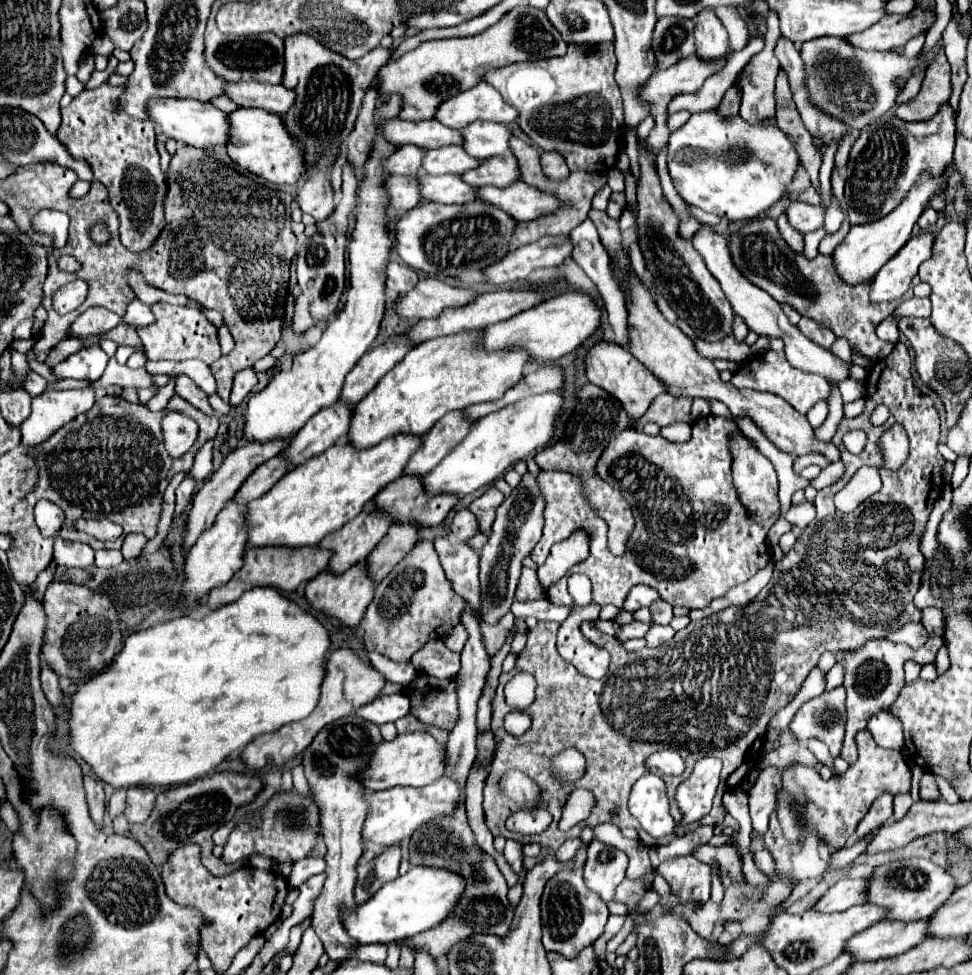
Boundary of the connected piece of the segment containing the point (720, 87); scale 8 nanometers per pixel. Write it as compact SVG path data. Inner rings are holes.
M763 36L751 38L747 48L741 50L741 52L733 52L727 58L727 64L721 68L721 72L709 76L701 90L693 92L693 94L681 94L681 96L673 98L673 102L669 104L669 114L679 112L679 110L687 110L687 112L693 114L693 112L705 112L705 110L715 108L721 102L725 90L733 86L733 82L735 82L737 74L743 70L743 66L751 60L753 54L761 52L763 48L765 48Z

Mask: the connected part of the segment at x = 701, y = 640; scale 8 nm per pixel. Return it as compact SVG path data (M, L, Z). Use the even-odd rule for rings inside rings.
M899 342L885 360L873 366L873 370L869 372L865 380L865 388L867 388L865 412L851 420L843 418L831 440L835 446L843 446L841 432L863 430L867 434L865 450L859 456L845 454L845 450L841 452L841 460L847 466L843 482L837 482L829 488L819 490L813 502L817 508L817 518L803 532L799 532L795 546L775 564L771 582L761 590L761 594L753 602L745 606L745 610L743 606L729 606L717 614L711 614L709 618L703 618L699 622L689 622L689 626L679 630L673 636L673 640L669 640L669 644L663 644L653 650L643 648L637 652L627 652L613 636L599 632L595 628L595 622L585 622L583 634L593 636L593 642L609 650L611 654L611 670L601 680L585 678L569 662L565 662L559 656L555 648L555 636L557 636L560 623L537 622L537 626L529 630L529 642L525 650L519 654L515 668L499 676L499 686L491 702L491 708L493 708L491 728L495 734L497 748L495 748L495 760L485 780L483 810L485 810L485 822L489 830L493 832L493 836L515 840L515 836L505 830L505 818L515 812L517 804L509 800L501 792L501 786L499 786L499 778L503 778L503 774L509 770L521 770L539 786L541 808L547 808L555 816L555 840L559 840L557 822L561 820L561 808L567 796L579 786L591 790L597 798L597 806L591 818L581 822L581 828L597 826L601 822L613 822L619 828L635 828L637 832L641 832L641 826L627 810L627 798L629 798L631 786L647 772L645 758L665 748L677 750L685 758L686 764L682 775L665 776L663 779L670 801L670 813L675 818L677 826L681 824L683 814L677 810L675 787L690 776L693 765L701 756L713 754L723 760L721 784L714 797L712 809L699 822L699 824L721 824L723 822L721 798L725 790L741 784L745 776L755 768L771 716L777 710L785 708L795 698L807 674L817 666L821 654L827 650L859 648L867 640L885 638L889 632L895 632L909 622L921 620L921 612L913 606L913 594L919 590L919 578L925 568L925 560L919 552L919 538L921 538L921 532L925 530L925 522L933 510L933 504L941 494L943 458L937 450L937 444L940 441L940 418L933 406L933 400L921 394L913 386L911 356L903 342ZM879 404L885 404L889 408L889 420L881 426L871 426L867 424L867 406L879 406ZM893 424L901 424L907 432L907 438L911 444L909 458L895 472L879 472L883 480L881 490L873 494L869 500L865 500L855 512L841 514L833 504L833 496L837 494L841 486L845 486L847 476L853 476L861 466L875 466L875 468L881 466L881 452L879 452L877 440ZM879 604L891 604L893 610L879 610L881 608ZM517 672L531 672L537 678L537 700L527 708L527 714L533 720L531 728L521 736L511 736L503 728L503 718L507 712L511 712L511 706L505 704L503 686ZM565 748L575 748L585 756L585 774L577 782L561 782L553 772L551 758Z

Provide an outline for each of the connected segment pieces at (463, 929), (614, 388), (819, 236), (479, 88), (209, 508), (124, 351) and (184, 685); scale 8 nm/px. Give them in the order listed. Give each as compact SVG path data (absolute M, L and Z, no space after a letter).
M459 802L451 814L429 820L409 840L409 864L411 866L433 866L445 868L449 872L459 874L465 880L465 892L461 894L455 910L431 930L415 934L413 938L399 940L401 946L409 946L411 950L425 950L431 956L441 956L451 950L457 942L473 936L473 934L495 934L505 936L509 932L509 924L513 920L513 908L507 902L507 882L499 872L495 858L485 854L475 844L475 834L467 822L465 804Z
M601 340L587 350L587 354L585 354L585 374L587 374L587 380L591 384L597 384L603 390L607 390L609 394L613 394L615 398L619 398L623 402L627 414L633 420L641 418L641 414L647 412L647 408L649 408L649 404L653 402L655 396L667 392L667 386L657 376L653 376L627 348L623 348L615 342Z
M819 228L819 230L815 230L815 232L809 232L809 234L805 234L805 256L807 258L815 258L817 256L817 246L819 246L819 242L823 240L827 236L827 232L825 232L825 228Z
M479 82L471 90L443 100L435 112L435 120L455 130L475 120L511 124L515 118L517 110L505 104L501 94L487 82Z
M249 442L237 450L233 450L221 464L221 468L217 472L213 472L213 476L201 486L201 490L195 494L193 498L193 506L191 506L191 512L187 516L187 522L185 522L185 538L183 538L183 550L187 554L187 550L197 542L197 538L201 536L201 532L205 532L207 528L213 526L217 514L225 508L227 502L233 500L237 488L241 488L241 484L245 482L245 478L249 478L249 474L263 462L267 462L269 458L277 456L289 442L269 442L269 446L261 446L259 442Z
M119 346L116 351L115 358L119 362L119 364L125 365L127 363L128 358L134 352L145 353L144 348L142 346L138 348L132 348L129 346Z
M273 588L247 590L239 600L209 612L203 620L193 620L189 616L181 616L181 618L169 620L165 624L157 624L153 628L133 632L125 640L125 648L119 652L119 656L113 660L113 664L105 672L79 684L77 692L71 694L71 718L69 718L71 740L69 740L69 744L71 744L73 752L79 754L91 766L91 770L97 774L97 778L101 782L107 782L117 790L119 788L127 790L133 786L171 788L171 786L193 782L197 778L203 778L211 770L215 770L223 762L225 756L229 756L237 748L247 746L253 738L275 732L289 722L307 718L319 700L321 678L325 676L323 666L327 660L327 650L329 650L329 634L309 612L303 612L297 604L283 598Z

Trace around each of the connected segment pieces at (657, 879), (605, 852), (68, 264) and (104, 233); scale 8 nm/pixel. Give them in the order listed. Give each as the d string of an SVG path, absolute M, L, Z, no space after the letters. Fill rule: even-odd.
M658 873L655 874L654 877L653 889L655 889L655 891L657 891L661 896L659 902L660 905L667 906L669 903L668 897L670 895L670 887L667 881Z
M593 842L587 850L585 862L585 884L589 890L597 892L605 902L611 902L613 890L621 884L627 870L627 854L605 846L601 842Z
M61 256L61 258L57 260L57 266L59 266L63 272L77 272L77 270L81 270L81 264L79 264L73 256Z
M104 224L95 225L90 230L91 239L95 244L105 244L109 240L109 232Z

